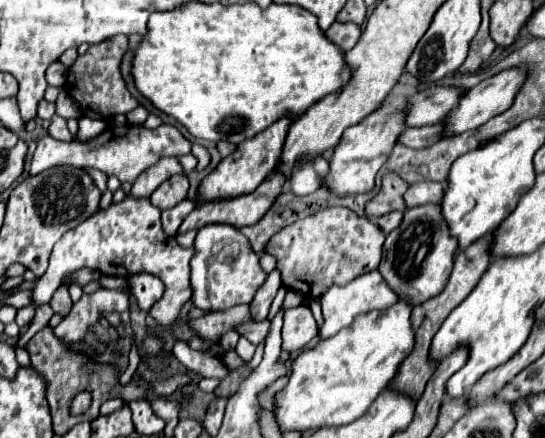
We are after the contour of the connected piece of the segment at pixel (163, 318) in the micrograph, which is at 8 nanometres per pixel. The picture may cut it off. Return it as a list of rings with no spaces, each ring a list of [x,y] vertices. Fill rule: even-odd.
[[[125,197],[121,203],[113,203],[109,209],[101,209],[91,219],[85,219],[75,229],[67,231],[53,247],[49,269],[43,275],[41,281],[37,281],[33,289],[33,303],[29,307],[23,307],[17,311],[17,325],[27,327],[33,319],[35,307],[45,303],[45,299],[51,299],[53,291],[59,287],[61,277],[69,271],[91,267],[99,269],[105,275],[117,275],[117,277],[131,277],[133,273],[153,273],[157,275],[165,285],[162,298],[157,301],[149,315],[161,325],[171,329],[177,321],[177,315],[181,307],[191,299],[191,285],[189,285],[189,259],[193,255],[193,249],[183,249],[177,245],[175,239],[163,235],[161,229],[161,209],[151,205],[149,199],[131,199]]]

